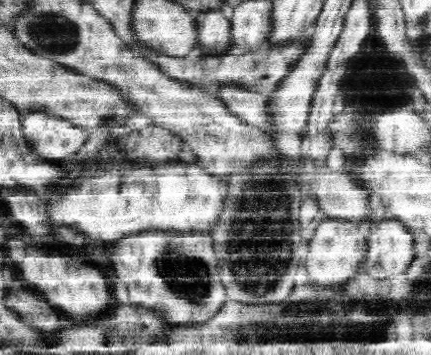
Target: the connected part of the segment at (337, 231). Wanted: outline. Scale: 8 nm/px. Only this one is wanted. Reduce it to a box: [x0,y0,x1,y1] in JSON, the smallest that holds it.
[305,219,369,285]

